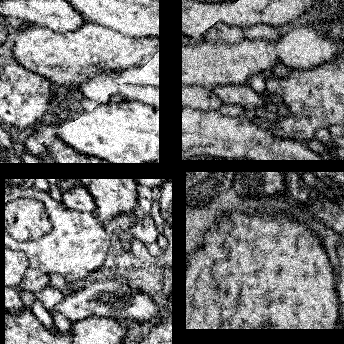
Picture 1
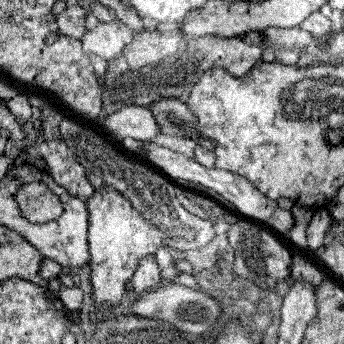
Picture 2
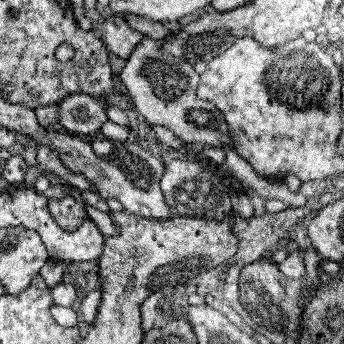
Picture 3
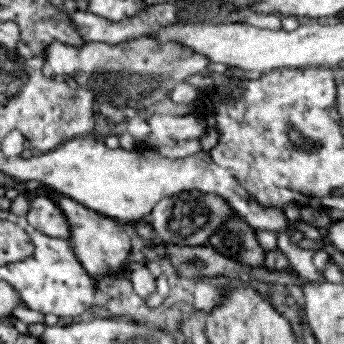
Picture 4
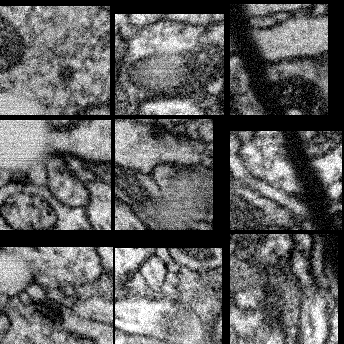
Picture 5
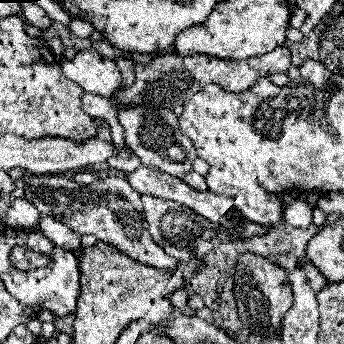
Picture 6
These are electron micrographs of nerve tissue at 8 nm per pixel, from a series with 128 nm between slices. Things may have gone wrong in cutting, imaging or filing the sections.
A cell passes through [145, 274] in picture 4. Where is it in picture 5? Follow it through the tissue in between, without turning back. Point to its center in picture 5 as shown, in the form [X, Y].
[154, 269]

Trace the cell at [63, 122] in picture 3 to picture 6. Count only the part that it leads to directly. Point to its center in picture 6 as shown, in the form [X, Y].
[52, 155]

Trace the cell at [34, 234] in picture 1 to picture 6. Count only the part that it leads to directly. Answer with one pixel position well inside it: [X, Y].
[23, 259]

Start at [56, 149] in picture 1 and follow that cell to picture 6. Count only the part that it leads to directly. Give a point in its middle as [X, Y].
[115, 291]

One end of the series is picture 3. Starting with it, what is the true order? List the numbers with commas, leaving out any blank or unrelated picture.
3, 6, 2, 5, 4, 1

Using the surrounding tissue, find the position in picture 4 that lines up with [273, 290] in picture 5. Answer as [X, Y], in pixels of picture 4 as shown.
[259, 313]

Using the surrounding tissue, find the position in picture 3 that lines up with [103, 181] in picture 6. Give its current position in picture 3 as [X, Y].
[122, 148]

